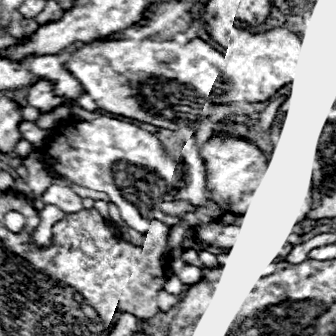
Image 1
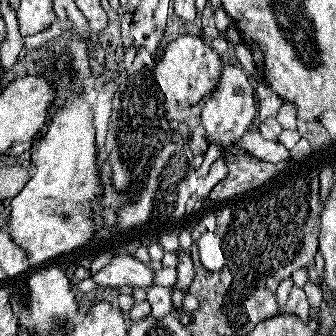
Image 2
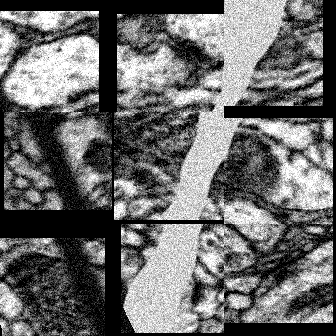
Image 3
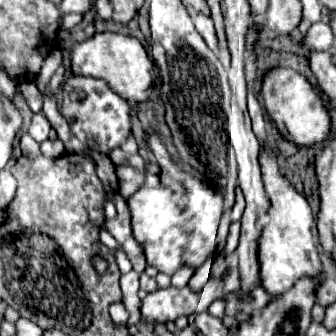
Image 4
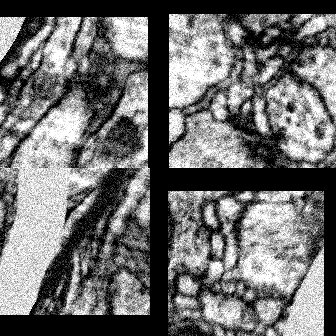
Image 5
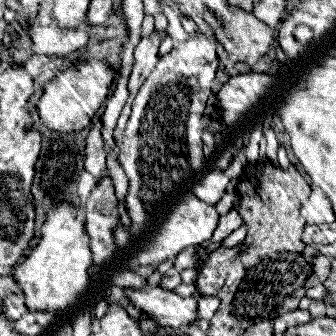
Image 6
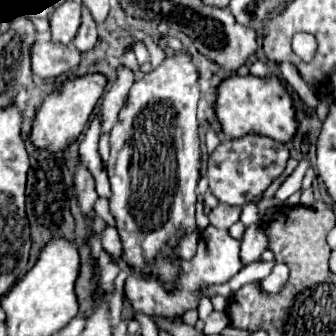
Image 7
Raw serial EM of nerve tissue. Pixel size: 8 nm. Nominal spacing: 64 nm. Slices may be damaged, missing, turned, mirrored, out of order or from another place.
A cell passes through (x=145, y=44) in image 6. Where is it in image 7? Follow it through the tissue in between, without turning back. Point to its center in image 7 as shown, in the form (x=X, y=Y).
(x=112, y=103)

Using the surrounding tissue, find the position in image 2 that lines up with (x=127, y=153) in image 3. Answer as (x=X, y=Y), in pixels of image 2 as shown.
(x=155, y=183)

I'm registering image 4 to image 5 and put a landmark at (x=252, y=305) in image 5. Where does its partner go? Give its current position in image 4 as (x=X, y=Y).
(x=180, y=287)

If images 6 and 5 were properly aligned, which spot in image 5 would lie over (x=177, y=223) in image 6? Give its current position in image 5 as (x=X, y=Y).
(x=263, y=235)

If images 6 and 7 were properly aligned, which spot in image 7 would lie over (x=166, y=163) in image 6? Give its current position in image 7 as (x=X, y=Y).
(x=153, y=168)

